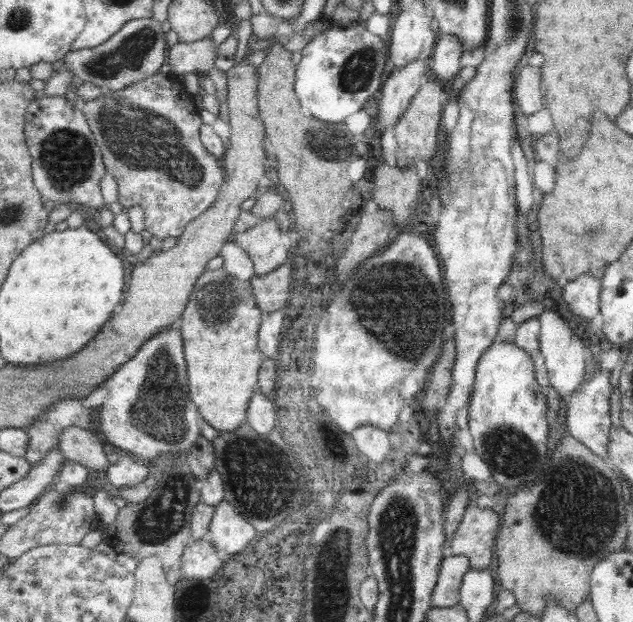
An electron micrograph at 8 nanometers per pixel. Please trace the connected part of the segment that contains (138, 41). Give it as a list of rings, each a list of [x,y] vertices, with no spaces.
[[[140,18],[126,22],[120,31],[113,34],[108,40],[105,40],[103,44],[100,44],[100,46],[96,46],[96,48],[71,50],[66,54],[63,64],[73,72],[76,78],[80,78],[84,83],[95,84],[104,91],[108,90],[113,93],[118,89],[122,90],[128,85],[144,80],[151,74],[158,73],[159,68],[166,63],[168,49],[165,32],[162,30],[162,24],[158,20],[153,20],[153,18]]]

